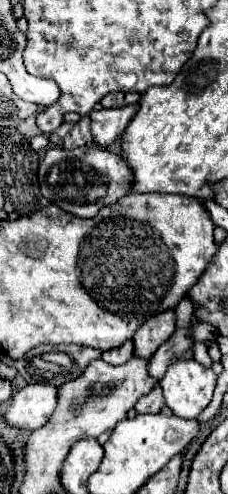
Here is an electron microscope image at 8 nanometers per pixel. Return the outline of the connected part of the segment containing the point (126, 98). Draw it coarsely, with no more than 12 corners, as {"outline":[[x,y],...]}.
{"outline":[[110,93],[100,105],[112,109],[136,103],[140,93]]}

